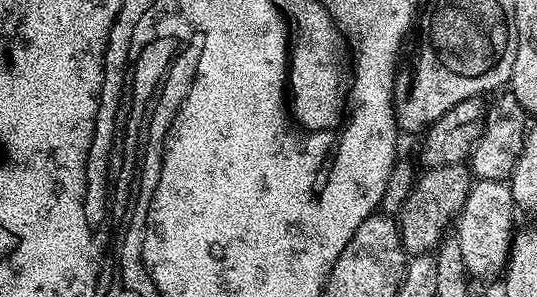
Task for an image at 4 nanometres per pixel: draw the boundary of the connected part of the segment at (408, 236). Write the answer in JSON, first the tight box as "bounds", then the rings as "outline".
{"bounds":[397,164,473,257],"outline":[[[463,164],[427,168],[424,173],[424,176],[422,173],[416,179],[409,198],[405,198],[405,206],[401,206],[397,213],[399,237],[408,257],[426,256],[438,249],[439,242],[445,235],[443,227],[458,217],[473,183],[472,173]]]}

